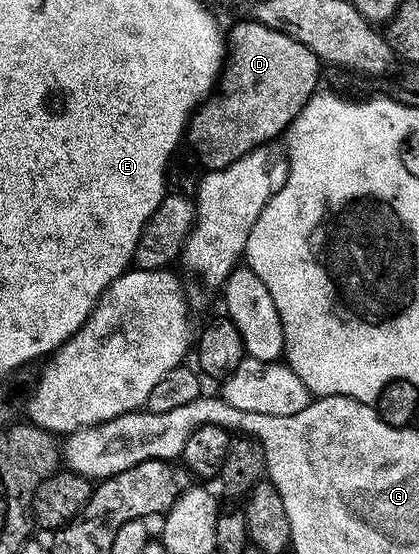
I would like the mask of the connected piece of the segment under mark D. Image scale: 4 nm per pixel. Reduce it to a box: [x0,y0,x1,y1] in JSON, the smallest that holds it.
[185,20,321,170]

